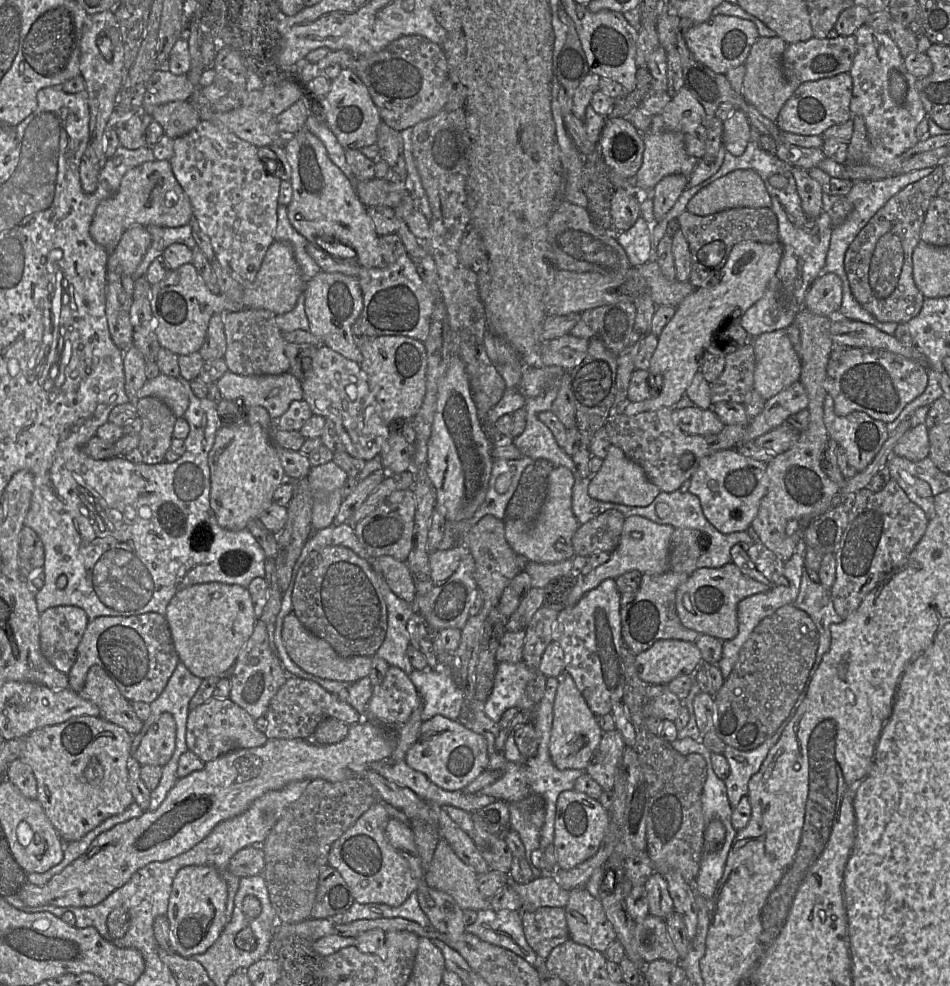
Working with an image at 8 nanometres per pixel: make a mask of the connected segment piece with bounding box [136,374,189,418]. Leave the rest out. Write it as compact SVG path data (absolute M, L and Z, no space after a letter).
M159 374L146 380L136 394L136 399L153 396L161 399L179 418L183 417L189 405L189 398L183 385L176 377Z

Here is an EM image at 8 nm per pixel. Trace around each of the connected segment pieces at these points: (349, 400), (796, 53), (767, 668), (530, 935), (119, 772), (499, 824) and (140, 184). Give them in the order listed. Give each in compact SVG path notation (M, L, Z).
M320 345L311 359L311 367L304 373L301 385L303 399L309 404L313 414L328 418L334 423L350 456L369 461L381 455L391 429L380 415L376 399L359 364L328 346Z
M854 35L838 36L834 39L812 37L803 42L788 44L781 58L782 73L786 81L798 88L807 81L831 78L841 73L849 73L857 52L857 41Z
M787 604L764 618L742 646L733 671L715 694L715 731L726 745L750 751L773 736L797 702L815 662L819 633L811 617Z
M562 907L522 911L521 921L526 941L539 959L545 960L556 946L570 939Z
M78 716L63 723L39 728L25 737L19 760L27 764L36 779L37 800L64 843L83 838L106 819L125 811L133 802L128 789L128 760L132 735L100 716Z
M496 799L491 804L472 813L473 823L480 823L481 827L499 839L505 840L510 830L510 815L508 802Z
M169 160L145 162L129 170L119 189L97 207L91 226L92 238L108 252L116 247L123 233L134 225L179 227L194 218L193 207L175 175Z

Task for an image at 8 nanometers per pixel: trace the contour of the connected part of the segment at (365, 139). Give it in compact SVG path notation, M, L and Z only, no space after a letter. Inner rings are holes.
M342 68L339 75L331 80L327 95L317 98L317 106L318 103L324 121L345 150L359 150L376 143L377 130L382 119L368 89L352 70Z

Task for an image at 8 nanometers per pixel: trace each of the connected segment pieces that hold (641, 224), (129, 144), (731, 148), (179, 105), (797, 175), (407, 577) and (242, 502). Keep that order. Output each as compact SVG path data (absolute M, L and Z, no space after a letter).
M642 216L628 230L615 232L631 266L640 266L654 258L651 247L652 225Z
M113 112L110 127L116 131L120 145L127 149L148 146L143 126L142 112Z
M734 109L723 121L722 146L733 156L742 155L750 141L750 131L747 115L740 109Z
M190 100L156 106L150 116L162 126L164 134L173 139L185 135L200 122L199 113Z
M791 167L791 173L796 182L804 213L809 218L817 218L823 210L822 185L802 168Z
M380 556L376 559L391 590L400 599L414 603L416 588L406 562L399 561L392 556Z
M259 424L221 425L208 454L208 465L210 506L219 526L232 531L246 529L249 521L258 519L274 502L276 489L287 480L275 443Z

